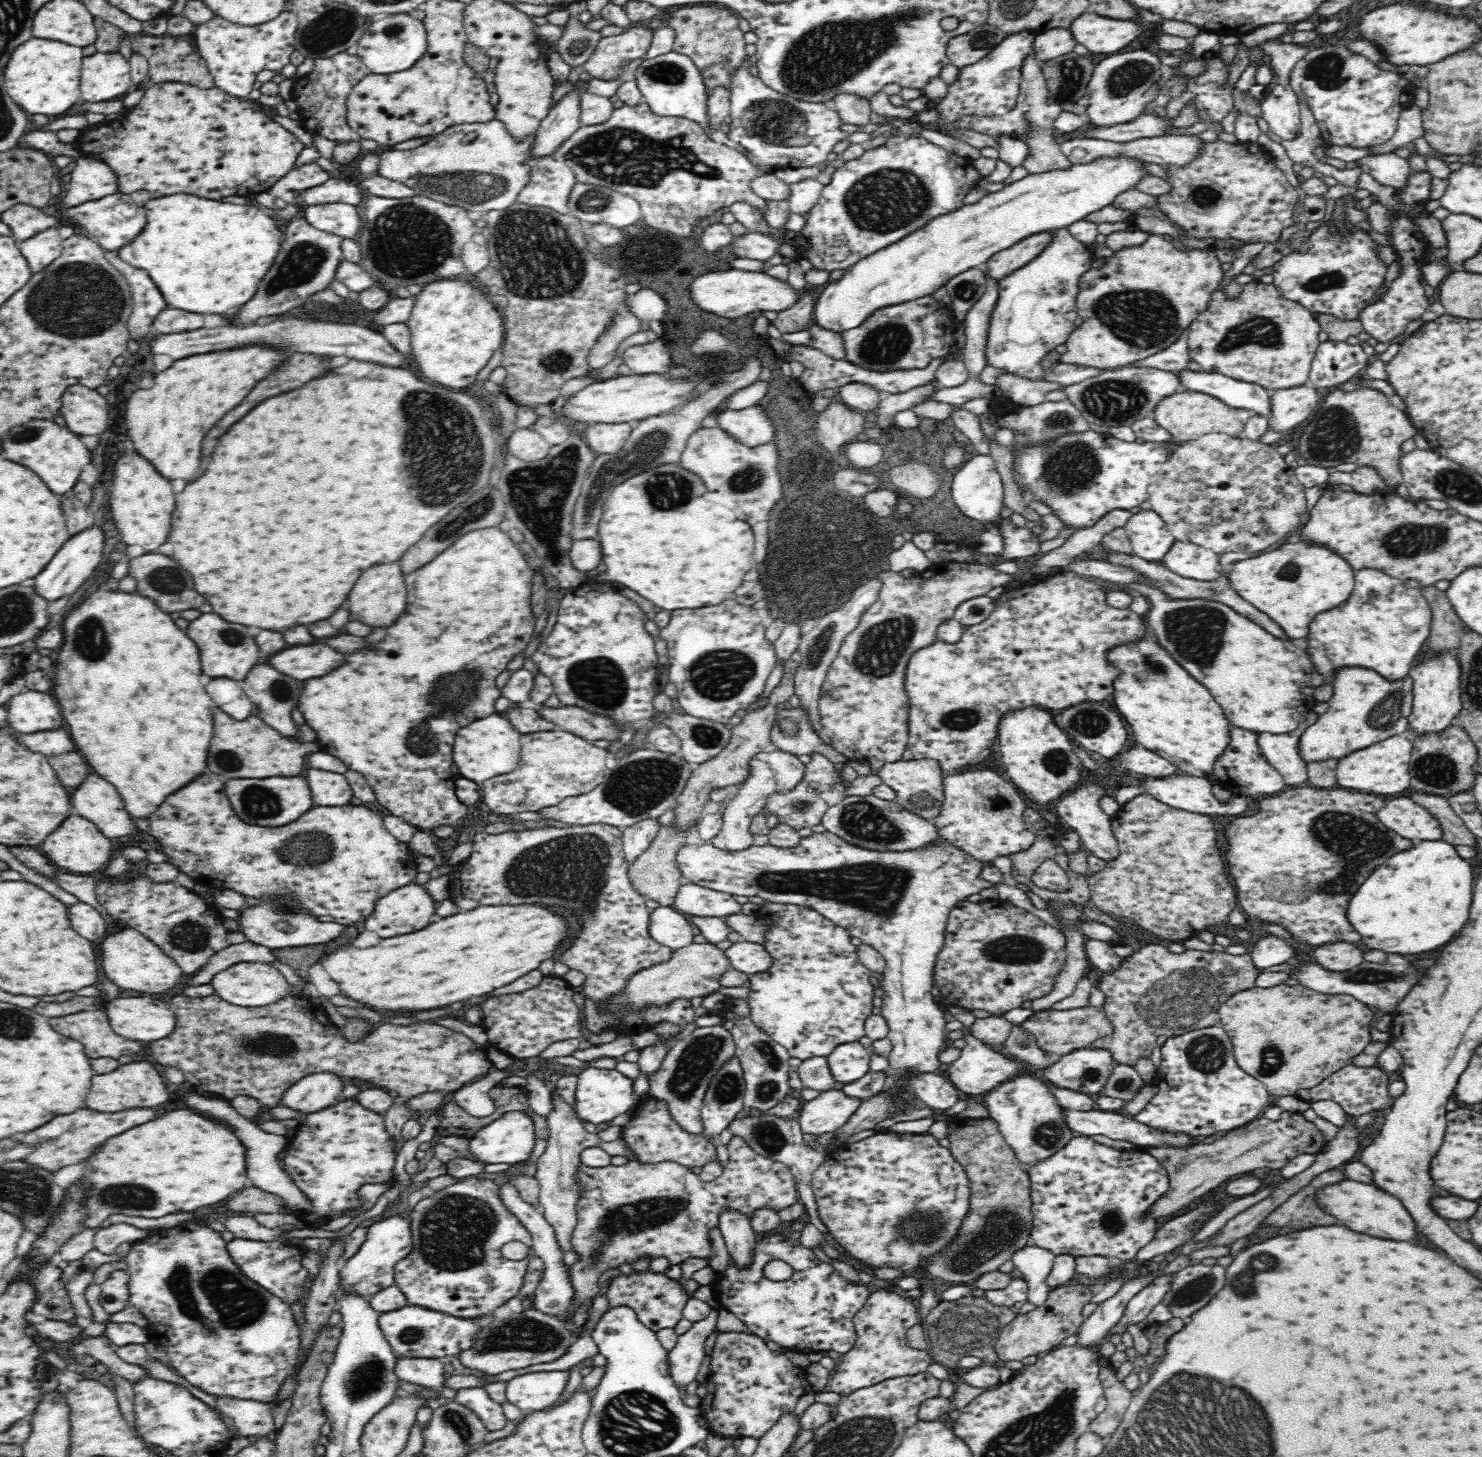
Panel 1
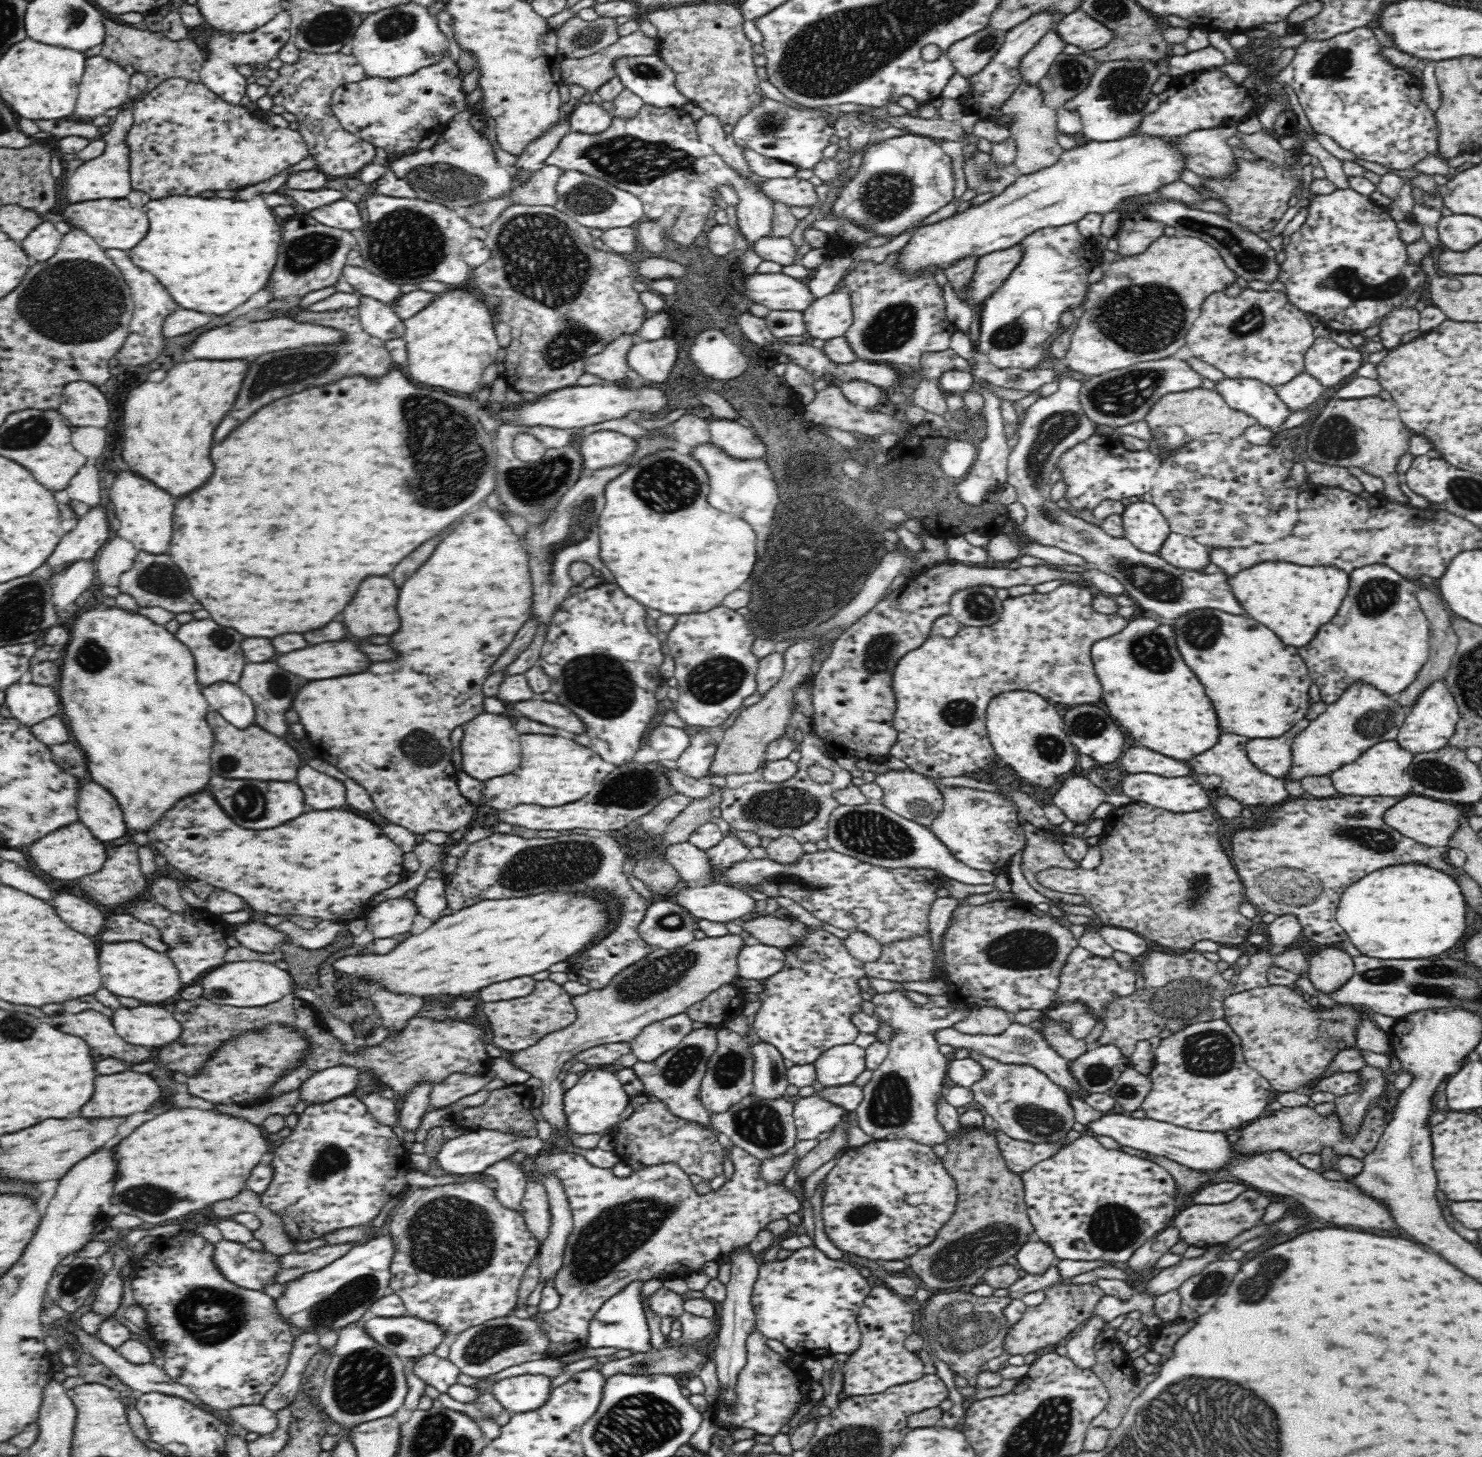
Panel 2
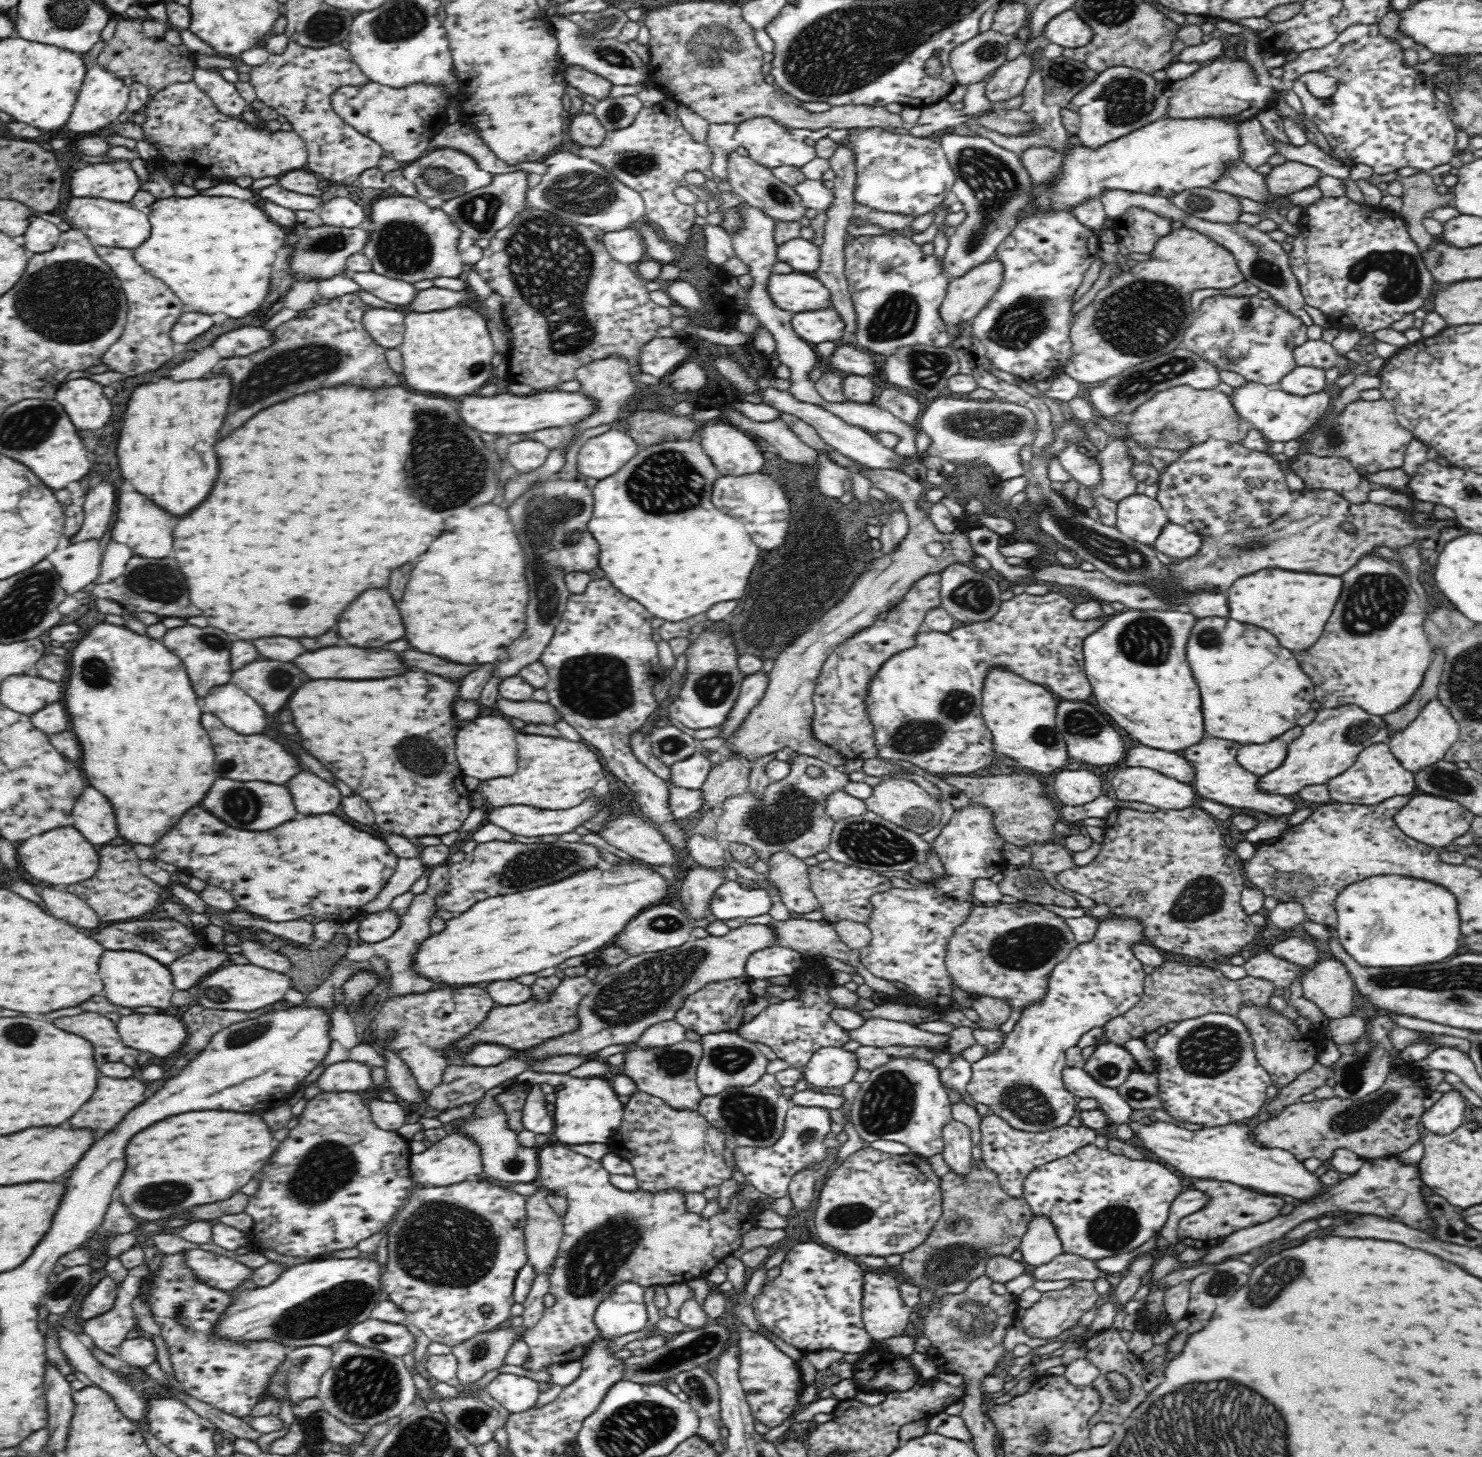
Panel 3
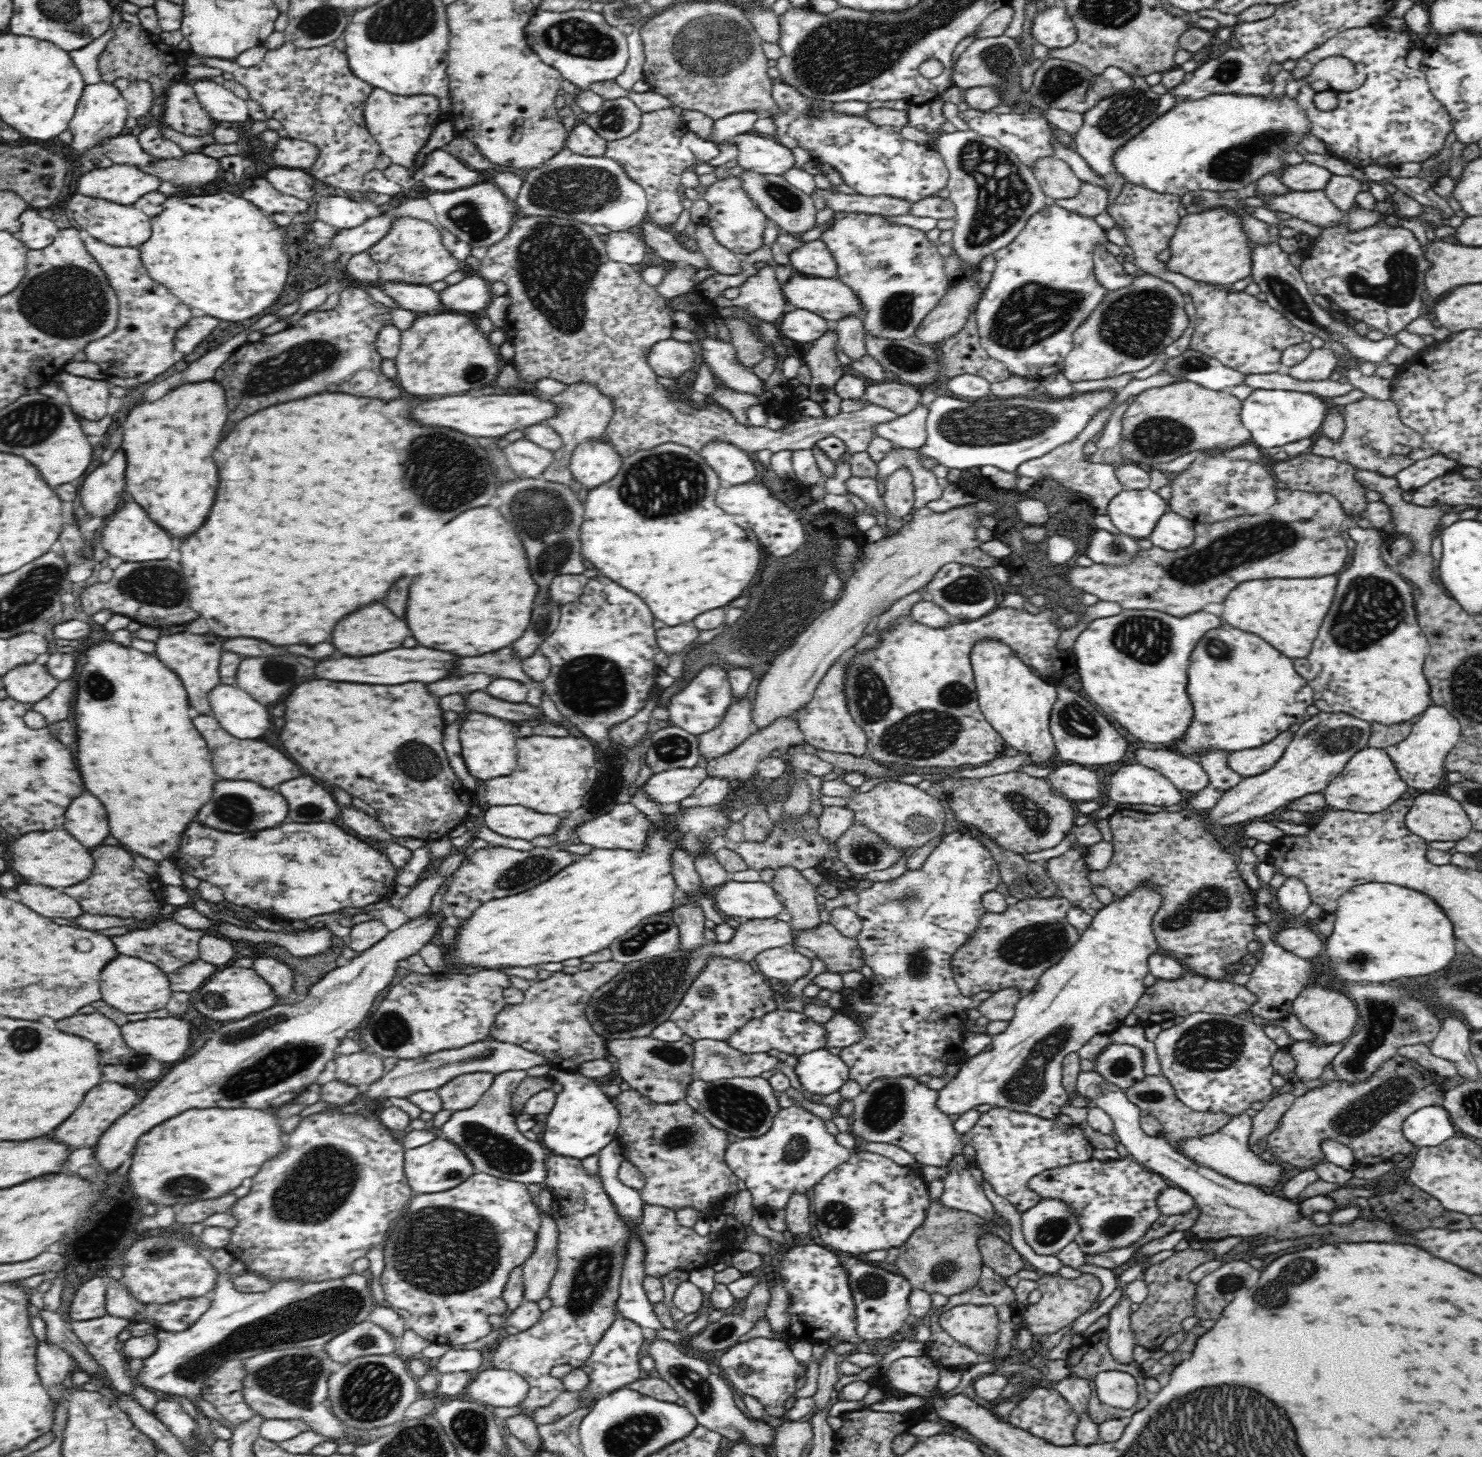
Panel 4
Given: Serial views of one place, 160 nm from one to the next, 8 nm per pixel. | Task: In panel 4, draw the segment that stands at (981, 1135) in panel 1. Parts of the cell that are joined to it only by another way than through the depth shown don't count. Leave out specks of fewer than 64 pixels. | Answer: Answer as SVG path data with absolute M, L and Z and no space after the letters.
M938 1197L932 1200L923 1225L899 1248L894 1263L913 1288L944 1296L968 1292L977 1287L983 1266L978 1240L984 1235L996 1235L990 1228L1008 1232L1008 1221L996 1210L994 1218L986 1220L973 1212L950 1208Z

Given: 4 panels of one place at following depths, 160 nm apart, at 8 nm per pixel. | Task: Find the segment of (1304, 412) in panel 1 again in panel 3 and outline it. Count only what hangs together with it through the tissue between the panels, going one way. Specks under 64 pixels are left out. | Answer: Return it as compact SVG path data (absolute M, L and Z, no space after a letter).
M1297 366L1280 382L1282 391L1294 396L1308 396L1324 391L1326 379L1324 369L1308 366Z

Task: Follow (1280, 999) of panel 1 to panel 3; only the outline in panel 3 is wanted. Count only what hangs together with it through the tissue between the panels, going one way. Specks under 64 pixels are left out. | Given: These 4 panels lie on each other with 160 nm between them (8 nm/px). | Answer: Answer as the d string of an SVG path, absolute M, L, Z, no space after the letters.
M1268 999L1264 1005L1256 1005L1255 1002L1248 1002L1243 1005L1235 1015L1243 1024L1253 1041L1254 1053L1256 1061L1260 1066L1270 1074L1271 1080L1284 1087L1300 1078L1300 1074L1304 1074L1312 1069L1318 1062L1318 1057L1322 1049L1322 1039L1324 1042L1328 1039L1328 1030L1324 1028L1314 1028L1305 1034L1297 1028L1296 1020L1290 1019L1282 1012L1276 1011L1270 1007Z

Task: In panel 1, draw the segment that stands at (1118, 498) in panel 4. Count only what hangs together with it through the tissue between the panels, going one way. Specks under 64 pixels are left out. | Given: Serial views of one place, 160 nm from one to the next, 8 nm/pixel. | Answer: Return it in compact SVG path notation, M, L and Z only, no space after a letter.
M1152 509L1133 514L1126 523L1125 531L1132 544L1133 555L1147 562L1163 562L1176 542L1162 517Z

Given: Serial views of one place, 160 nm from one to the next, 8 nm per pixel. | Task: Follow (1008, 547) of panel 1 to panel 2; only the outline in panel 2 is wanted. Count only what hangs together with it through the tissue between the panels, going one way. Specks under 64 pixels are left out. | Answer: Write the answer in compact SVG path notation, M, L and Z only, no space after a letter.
M1062 377L1058 390L1050 396L1040 397L1024 413L1022 421L1016 420L1008 429L1018 436L1018 441L1008 454L1007 482L1017 488L1017 502L1022 503L1027 515L1022 526L1008 520L1002 528L1007 536L1012 555L1028 546L1056 547L1077 555L1114 578L1126 587L1126 594L1144 610L1155 612L1164 618L1178 618L1190 610L1218 609L1228 614L1246 615L1246 607L1238 602L1224 572L1205 574L1176 569L1158 555L1146 554L1136 549L1126 538L1113 538L1094 522L1085 522L1077 513L1059 508L1050 501L1050 474L1062 452L1088 440L1095 434L1096 426L1082 410L1078 394L1081 382L1072 377Z

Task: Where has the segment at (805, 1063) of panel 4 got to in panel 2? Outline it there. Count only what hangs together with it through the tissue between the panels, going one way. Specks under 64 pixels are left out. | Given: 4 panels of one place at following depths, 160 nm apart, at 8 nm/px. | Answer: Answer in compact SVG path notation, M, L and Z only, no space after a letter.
M856 1044L833 1047L814 1063L818 1082L825 1087L854 1083L866 1069L865 1049Z

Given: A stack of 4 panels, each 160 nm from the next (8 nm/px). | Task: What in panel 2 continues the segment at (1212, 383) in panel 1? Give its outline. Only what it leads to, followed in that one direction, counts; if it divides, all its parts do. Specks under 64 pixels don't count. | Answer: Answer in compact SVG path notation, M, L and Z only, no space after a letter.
M1222 378L1214 382L1214 389L1228 403L1230 408L1238 411L1245 411L1248 416L1255 418L1258 424L1269 428L1275 434L1282 422L1290 416L1290 409L1280 400L1274 387L1268 386L1263 382L1251 378Z

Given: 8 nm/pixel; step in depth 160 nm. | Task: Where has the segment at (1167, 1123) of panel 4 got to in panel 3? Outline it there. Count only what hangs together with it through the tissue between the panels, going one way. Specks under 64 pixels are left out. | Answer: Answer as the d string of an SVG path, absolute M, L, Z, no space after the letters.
M1142 1070L1132 1072L1128 1079L1116 1091L1130 1107L1136 1110L1156 1109L1161 1107L1158 1099L1159 1085L1152 1073Z

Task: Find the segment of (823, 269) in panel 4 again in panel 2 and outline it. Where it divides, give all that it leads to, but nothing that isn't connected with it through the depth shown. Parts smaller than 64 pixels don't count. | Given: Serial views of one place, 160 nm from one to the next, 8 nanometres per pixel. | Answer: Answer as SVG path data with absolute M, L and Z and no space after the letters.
M773 233L760 236L749 248L762 257L762 260L772 260L783 266L794 262L797 251L789 236L778 236Z

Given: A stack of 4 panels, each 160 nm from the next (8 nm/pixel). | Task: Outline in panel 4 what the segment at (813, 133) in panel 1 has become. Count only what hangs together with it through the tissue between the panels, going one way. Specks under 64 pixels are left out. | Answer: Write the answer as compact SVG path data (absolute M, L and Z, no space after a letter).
M755 128L739 134L736 139L738 164L760 174L782 175L795 165L796 159L789 147L780 143L778 135L762 136Z

